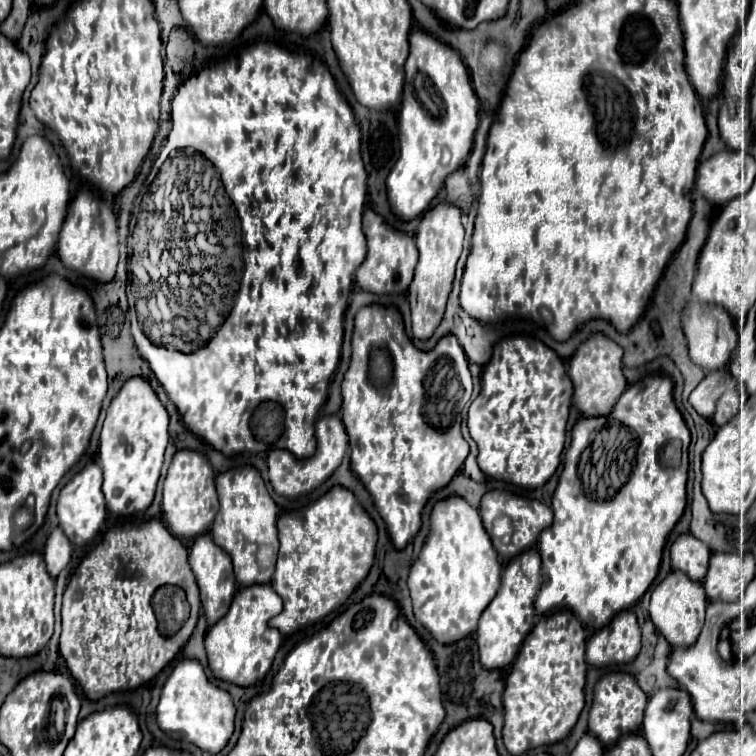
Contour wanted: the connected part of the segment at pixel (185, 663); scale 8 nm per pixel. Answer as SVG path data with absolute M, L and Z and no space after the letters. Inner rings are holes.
M182 658L174 670L170 672L162 694L160 704L156 708L158 726L164 732L178 732L184 740L196 744L206 752L220 752L234 732L234 714L236 708L228 692L212 684L202 668L202 664L194 658Z

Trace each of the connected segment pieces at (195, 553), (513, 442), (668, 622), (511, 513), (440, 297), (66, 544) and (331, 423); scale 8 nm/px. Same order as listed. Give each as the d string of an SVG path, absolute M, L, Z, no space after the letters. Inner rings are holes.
M206 532L206 534L202 534L202 538L196 538L190 548L190 568L192 568L198 588L200 588L202 608L206 612L208 624L212 626L214 622L218 622L218 618L222 618L222 614L226 614L226 610L230 608L230 602L236 594L236 578L234 578L234 570L230 566L230 556L222 548L214 546L214 540Z
M522 336L502 338L484 366L482 390L468 412L482 472L524 488L542 486L560 464L570 404L572 382L564 360L552 348Z
M672 570L652 592L650 600L650 618L660 634L676 648L676 646L690 646L696 642L702 626L704 626L704 614L706 614L708 598L702 590L700 582L694 582L692 578L686 578L680 570Z
M490 490L482 496L482 502L480 502L480 516L484 520L484 526L486 530L490 532L492 530L492 522L496 518L502 518L502 516L508 516L512 520L512 526L514 526L514 534L512 534L512 540L510 544L504 544L502 540L494 538L494 548L496 552L502 556L502 558L512 558L532 546L536 546L538 542L538 536L540 532L552 524L552 510L542 504L540 500L534 500L534 498L524 498L524 496L518 496L514 492L508 492L508 490Z
M452 202L436 204L420 220L420 226L416 230L414 240L416 240L416 246L420 250L420 260L418 260L414 278L410 282L408 302L410 302L410 310L412 310L412 332L416 338L426 340L432 336L434 328L442 320L446 300L448 300L448 294L452 290L456 262L458 262L460 252L462 252L464 226L460 222L460 208Z
M54 528L52 534L46 540L46 548L44 548L44 560L48 566L50 576L58 576L60 570L70 562L72 556L72 546L70 540L66 538L66 534L62 534L62 528Z
M328 414L318 418L316 422L316 452L310 458L296 458L288 450L274 448L268 454L268 478L274 490L282 496L296 498L300 494L306 494L314 488L318 488L342 462L344 454L348 448L348 438L346 438L346 428L342 426L342 420L336 414Z

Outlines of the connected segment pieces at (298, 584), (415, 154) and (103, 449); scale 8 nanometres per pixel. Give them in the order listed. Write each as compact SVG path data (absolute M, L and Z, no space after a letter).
M334 486L312 502L304 518L282 514L278 518L278 536L280 554L272 586L284 600L284 608L270 620L270 626L278 628L282 634L292 634L300 626L318 622L340 608L366 578L378 542L374 520L344 486Z
M412 30L398 122L400 156L386 178L388 200L396 216L410 220L428 208L442 188L444 178L464 164L476 126L478 98L470 86L470 74L460 54L426 30Z
M130 378L112 400L98 448L98 462L104 470L104 496L110 512L128 516L142 512L150 506L160 468L164 462L164 450L168 444L168 412L162 406L158 394L144 378Z

